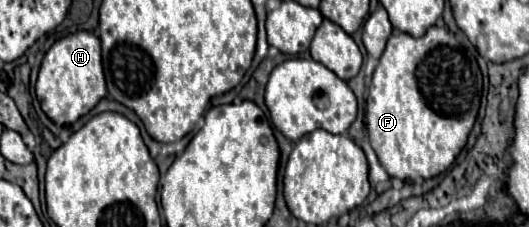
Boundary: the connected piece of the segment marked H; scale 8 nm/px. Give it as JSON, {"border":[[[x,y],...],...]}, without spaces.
{"border":[[[77,31],[55,41],[43,57],[35,95],[47,117],[59,125],[71,125],[79,117],[87,115],[107,95],[99,37],[91,31]]]}

